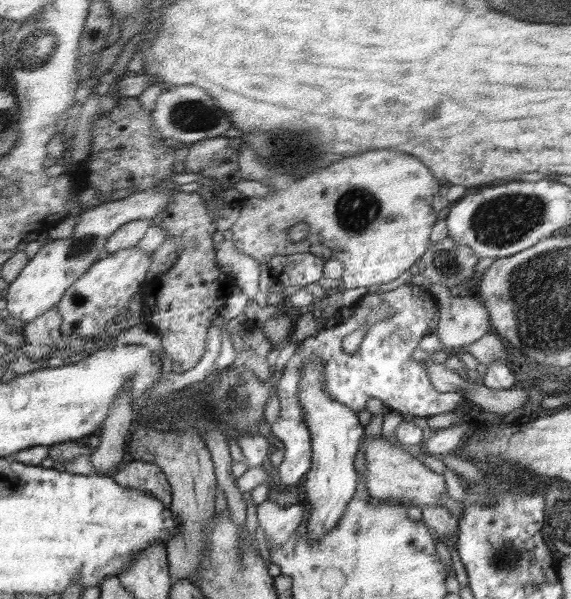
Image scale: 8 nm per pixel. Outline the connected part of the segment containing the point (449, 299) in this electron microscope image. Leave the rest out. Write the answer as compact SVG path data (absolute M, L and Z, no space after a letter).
M432 284L430 293L441 307L436 335L442 345L462 348L492 331L490 315L480 298L468 293L454 297L442 284Z

